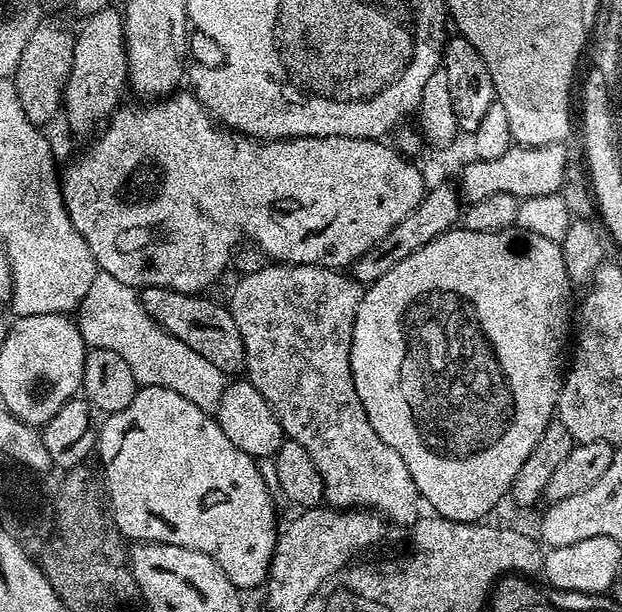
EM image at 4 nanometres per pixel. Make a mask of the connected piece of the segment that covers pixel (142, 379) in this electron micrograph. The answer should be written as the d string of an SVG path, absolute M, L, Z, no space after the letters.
M98 271L77 307L76 322L87 348L112 349L112 353L118 354L128 364L128 369L132 369L132 377L136 377L141 386L172 389L172 393L188 397L192 405L205 411L213 412L217 408L228 376L205 357L200 357L200 353L188 349L184 341L176 341L172 333L152 321L139 292L124 285L124 281L116 281L116 277Z

